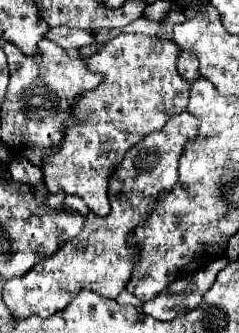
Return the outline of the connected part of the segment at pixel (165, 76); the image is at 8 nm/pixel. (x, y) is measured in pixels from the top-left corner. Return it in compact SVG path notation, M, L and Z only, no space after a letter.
M121 33L115 39L107 41L97 53L85 59L87 69L91 72L101 73L103 81L97 89L89 91L87 95L75 97L73 113L69 111L67 121L63 123L63 139L59 149L51 157L43 157L43 177L45 185L51 193L57 193L63 189L69 195L79 195L87 207L95 215L107 215L109 213L109 197L107 197L107 179L113 173L113 167L119 165L127 149L131 145L139 143L143 137L147 137L153 131L159 131L171 113L181 113L187 109L187 89L191 83L183 81L177 73L177 55L179 47L173 41L163 41L155 35L145 33Z

